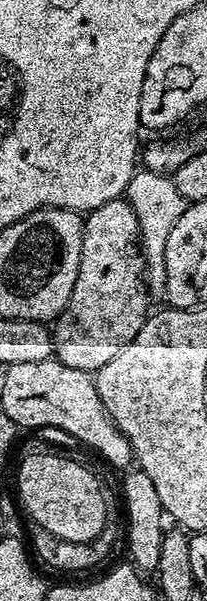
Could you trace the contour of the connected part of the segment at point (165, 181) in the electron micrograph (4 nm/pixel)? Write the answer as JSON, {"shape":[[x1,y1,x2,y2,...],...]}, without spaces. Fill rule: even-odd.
{"shape":[[148,171,134,172,127,190,127,200,137,212,141,222,140,244,143,246,143,260,147,266,147,289,150,294,165,292,165,248,167,235,171,235,171,227,179,223,179,215,183,215,186,199,175,187,172,176]]}

